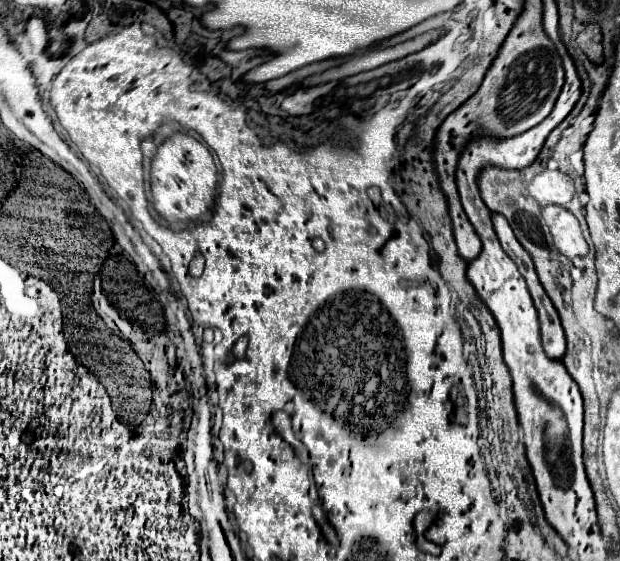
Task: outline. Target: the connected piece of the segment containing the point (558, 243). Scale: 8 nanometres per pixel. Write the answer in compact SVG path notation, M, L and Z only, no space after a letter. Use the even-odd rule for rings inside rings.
M545 205L541 209L541 213L543 213L545 223L551 229L555 247L563 255L567 255L569 259L573 259L577 255L581 255L581 257L587 255L587 251L589 251L587 241L583 239L579 221L571 211L567 211L565 207L559 207L559 205Z

